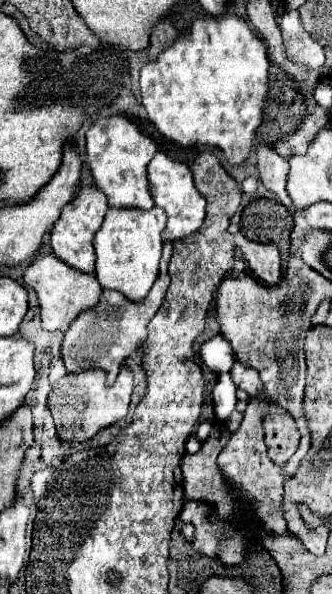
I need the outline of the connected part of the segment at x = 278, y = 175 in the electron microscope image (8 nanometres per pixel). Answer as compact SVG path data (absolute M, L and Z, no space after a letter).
M258 143L256 147L258 153L258 175L263 186L274 193L278 193L282 197L282 203L294 213L294 205L292 201L288 201L288 193L286 193L286 177L288 177L288 161L284 157L280 157L274 147L266 145L266 143Z

